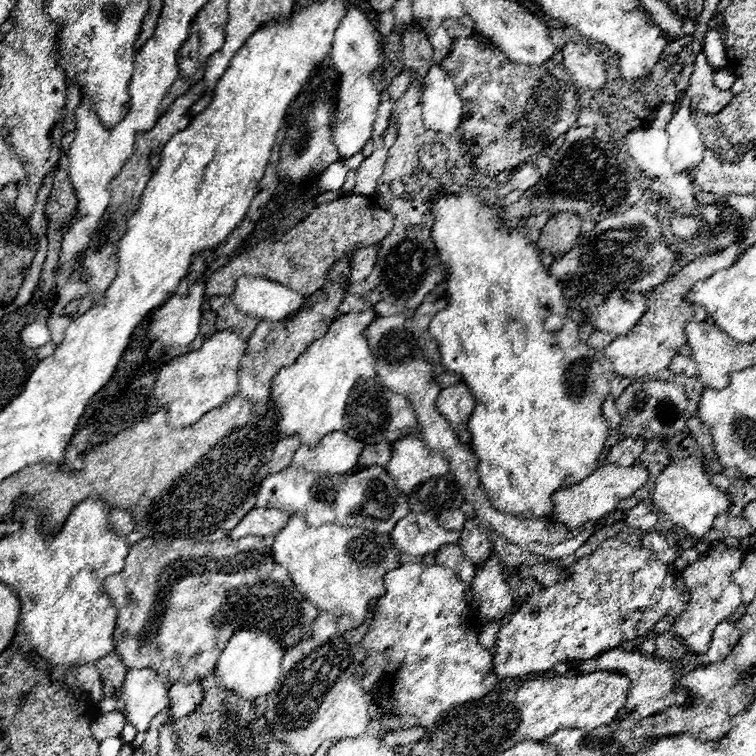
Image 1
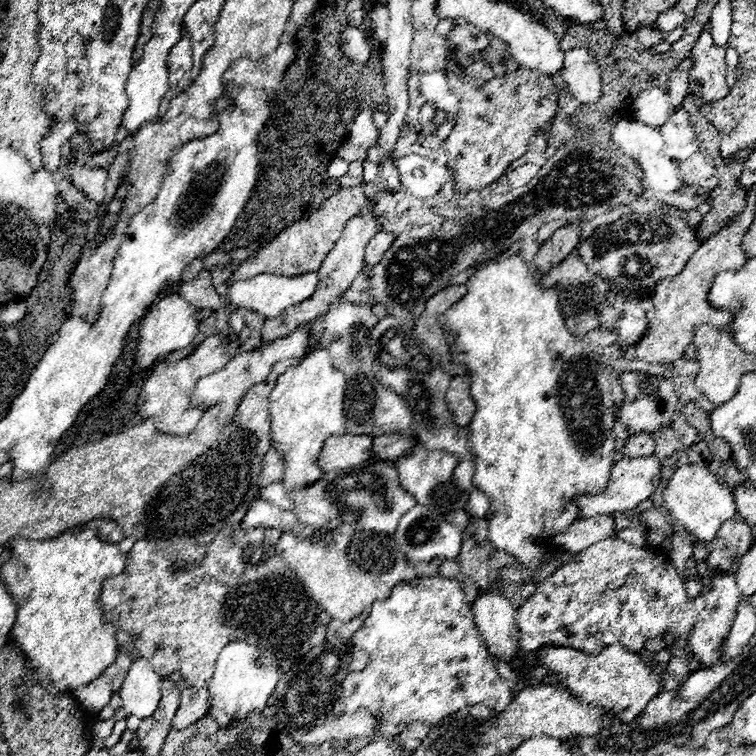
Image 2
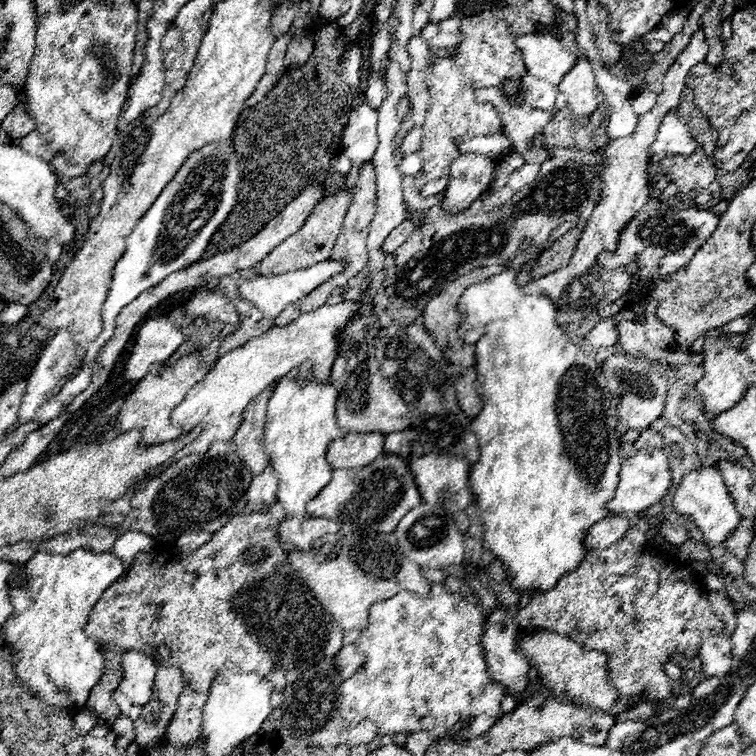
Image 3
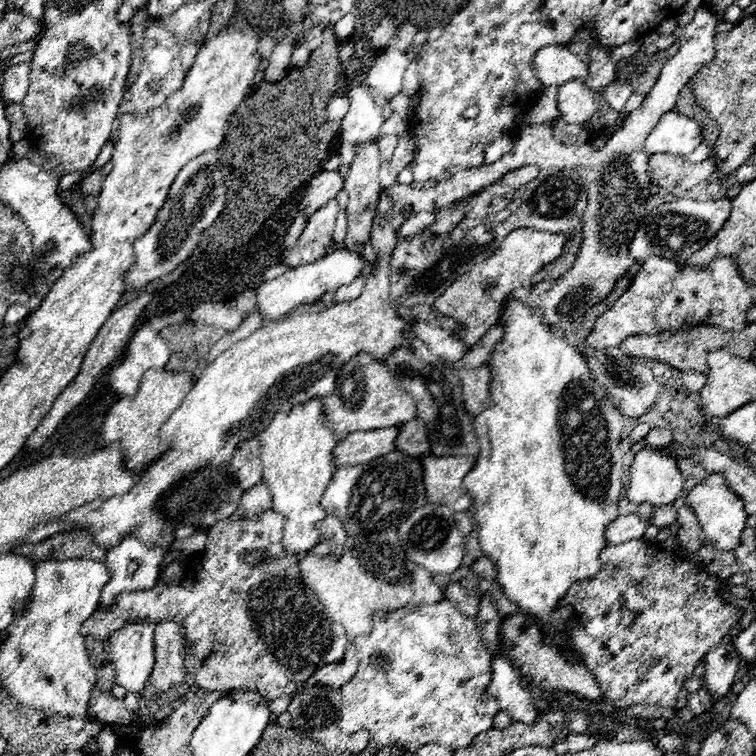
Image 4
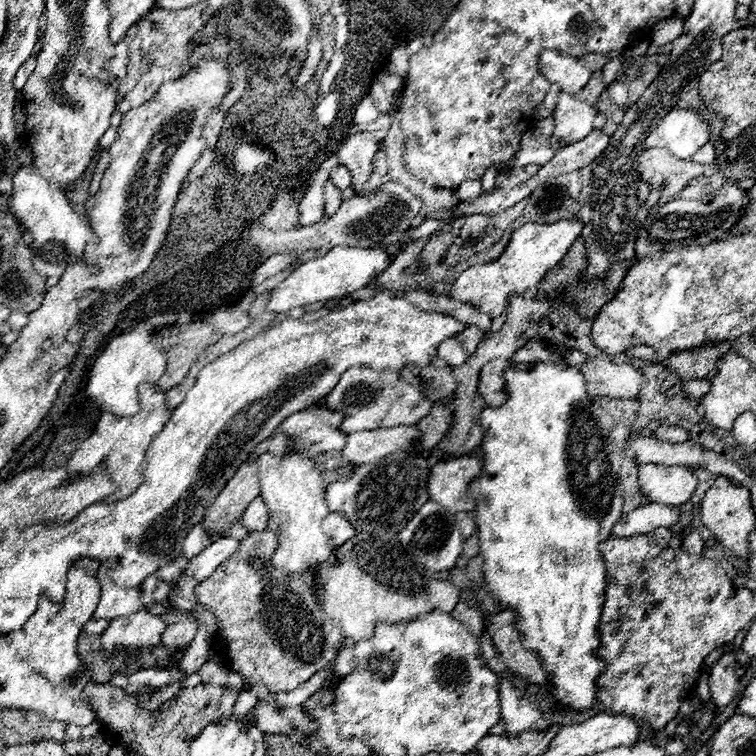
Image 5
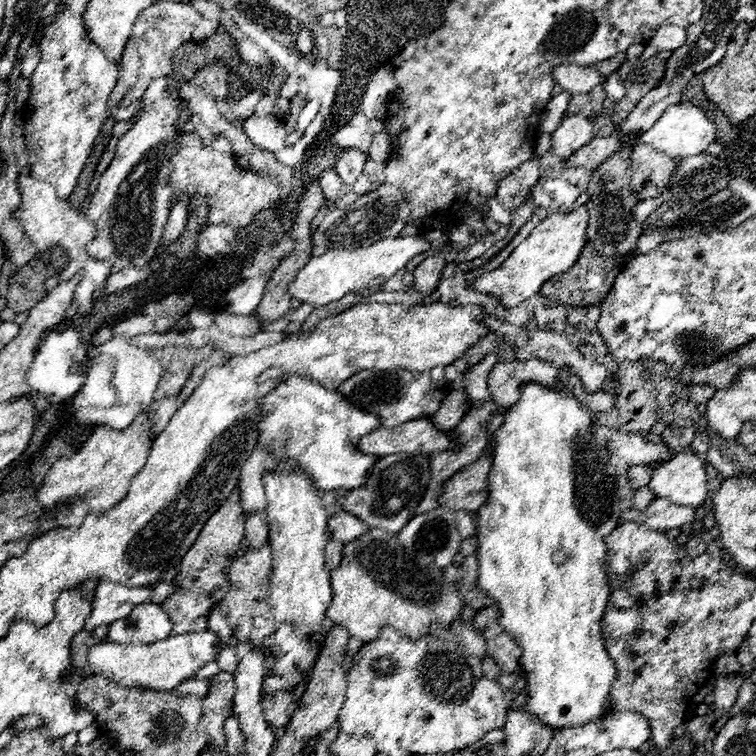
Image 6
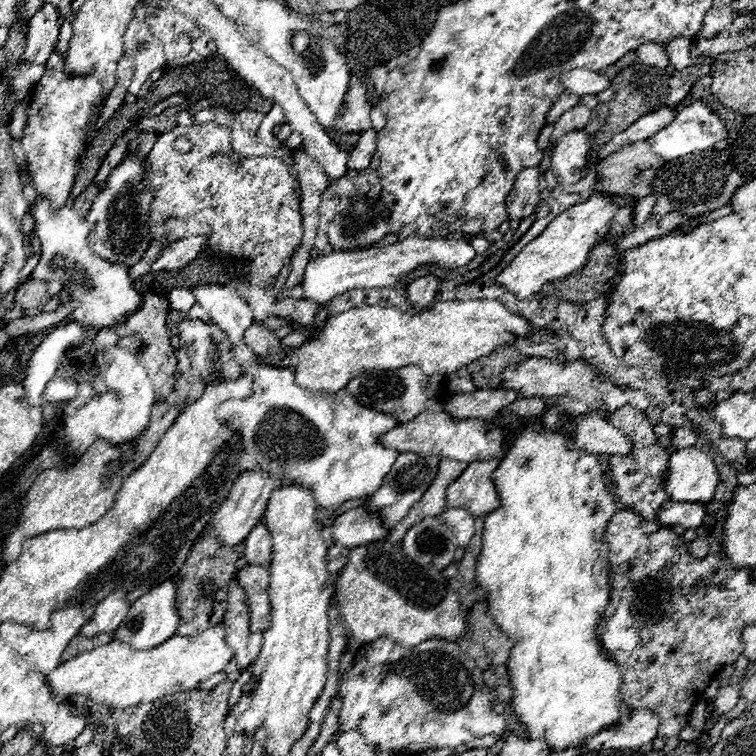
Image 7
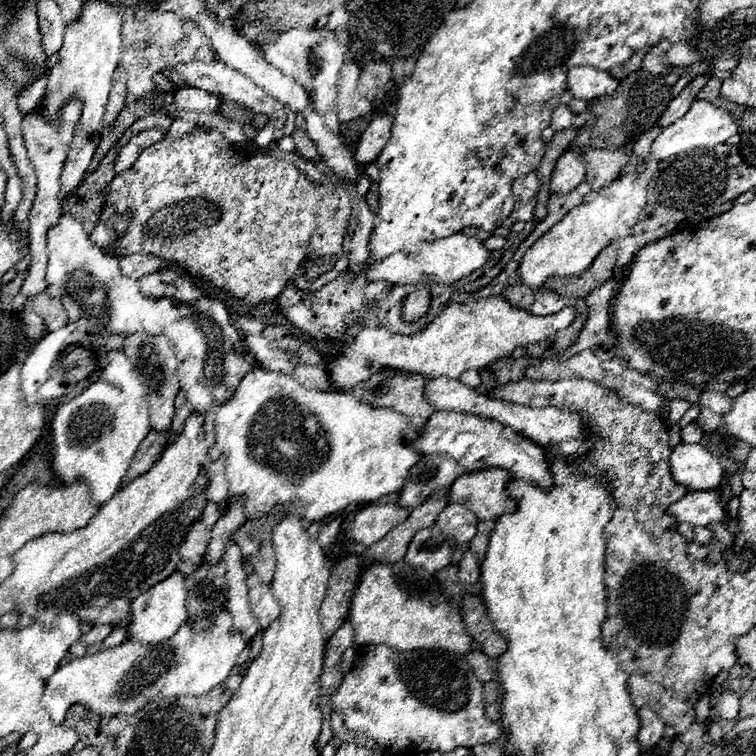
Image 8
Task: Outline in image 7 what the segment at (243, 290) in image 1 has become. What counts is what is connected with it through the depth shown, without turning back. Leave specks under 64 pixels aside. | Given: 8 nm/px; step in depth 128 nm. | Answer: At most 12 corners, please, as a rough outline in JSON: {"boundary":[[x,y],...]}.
{"boundary":[[418,238],[308,262],[304,298],[390,288],[422,264],[466,266],[476,250]]}

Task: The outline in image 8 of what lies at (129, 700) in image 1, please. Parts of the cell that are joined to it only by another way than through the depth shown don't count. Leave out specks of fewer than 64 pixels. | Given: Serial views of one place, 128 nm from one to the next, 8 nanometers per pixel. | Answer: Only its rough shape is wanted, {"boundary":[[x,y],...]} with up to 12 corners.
{"boundary":[[180,572],[132,600],[130,638],[160,644],[186,620]]}

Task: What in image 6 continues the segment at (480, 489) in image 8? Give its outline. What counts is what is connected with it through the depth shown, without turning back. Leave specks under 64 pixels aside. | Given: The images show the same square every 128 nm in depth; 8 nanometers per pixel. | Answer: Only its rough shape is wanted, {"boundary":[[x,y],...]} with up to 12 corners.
{"boundary":[[492,458],[456,472],[438,498],[450,510],[478,512],[488,498]]}

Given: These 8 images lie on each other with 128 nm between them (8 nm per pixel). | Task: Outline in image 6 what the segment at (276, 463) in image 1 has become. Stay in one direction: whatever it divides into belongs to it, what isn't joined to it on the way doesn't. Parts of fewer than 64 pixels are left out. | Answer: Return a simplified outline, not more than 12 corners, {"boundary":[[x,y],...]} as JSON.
{"boundary":[[264,512],[250,516],[244,538],[248,548],[268,544]]}

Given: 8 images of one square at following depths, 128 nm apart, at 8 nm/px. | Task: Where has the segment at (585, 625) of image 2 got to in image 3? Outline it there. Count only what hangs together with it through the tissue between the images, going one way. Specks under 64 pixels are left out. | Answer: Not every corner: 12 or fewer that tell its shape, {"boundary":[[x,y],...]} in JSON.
{"boundary":[[652,546],[594,548],[518,614],[606,652],[622,698],[666,702],[664,664],[724,630]]}

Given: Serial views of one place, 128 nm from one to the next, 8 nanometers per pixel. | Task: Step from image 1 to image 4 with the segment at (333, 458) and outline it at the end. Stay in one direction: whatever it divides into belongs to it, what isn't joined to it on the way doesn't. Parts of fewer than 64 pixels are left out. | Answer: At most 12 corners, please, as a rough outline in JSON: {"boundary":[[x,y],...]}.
{"boundary":[[400,428],[354,432],[334,448],[338,466],[396,450]]}

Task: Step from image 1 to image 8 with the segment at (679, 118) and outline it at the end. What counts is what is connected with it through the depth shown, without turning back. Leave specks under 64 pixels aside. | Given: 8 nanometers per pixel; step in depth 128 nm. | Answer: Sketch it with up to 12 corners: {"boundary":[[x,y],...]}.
{"boundary":[[696,100],[652,142],[664,160],[724,144],[738,132],[730,112]]}

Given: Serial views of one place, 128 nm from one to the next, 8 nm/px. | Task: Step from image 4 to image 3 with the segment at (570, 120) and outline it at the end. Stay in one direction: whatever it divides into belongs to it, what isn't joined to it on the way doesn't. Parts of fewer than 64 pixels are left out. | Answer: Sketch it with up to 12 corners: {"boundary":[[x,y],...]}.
{"boundary":[[586,58],[558,84],[574,116],[598,108],[600,90]]}

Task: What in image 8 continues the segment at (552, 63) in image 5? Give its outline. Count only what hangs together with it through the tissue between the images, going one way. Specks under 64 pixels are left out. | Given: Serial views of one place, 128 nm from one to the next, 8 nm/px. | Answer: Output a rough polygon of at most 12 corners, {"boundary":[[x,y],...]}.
{"boundary":[[592,66],[568,70],[574,98],[610,96],[618,80]]}

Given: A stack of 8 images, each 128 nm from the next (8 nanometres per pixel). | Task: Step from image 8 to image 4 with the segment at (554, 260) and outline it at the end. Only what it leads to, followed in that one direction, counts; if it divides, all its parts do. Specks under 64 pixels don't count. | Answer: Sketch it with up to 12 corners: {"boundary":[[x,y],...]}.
{"boundary":[[510,232],[434,310],[464,324],[472,348],[514,288],[564,250],[568,236]]}

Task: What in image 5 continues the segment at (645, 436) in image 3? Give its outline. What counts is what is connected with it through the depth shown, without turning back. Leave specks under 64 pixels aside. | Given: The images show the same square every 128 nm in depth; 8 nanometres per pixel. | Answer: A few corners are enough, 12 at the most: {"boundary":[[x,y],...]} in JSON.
{"boundary":[[660,426],[654,438],[664,442],[686,442],[688,432],[678,426]]}

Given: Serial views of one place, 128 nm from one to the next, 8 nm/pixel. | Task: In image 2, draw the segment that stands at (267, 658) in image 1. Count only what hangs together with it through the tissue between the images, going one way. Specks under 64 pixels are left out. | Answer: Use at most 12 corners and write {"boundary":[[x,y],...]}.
{"boundary":[[230,642],[216,660],[208,710],[226,728],[268,706],[278,666]]}

